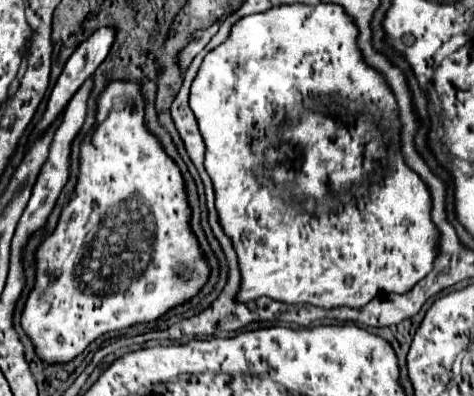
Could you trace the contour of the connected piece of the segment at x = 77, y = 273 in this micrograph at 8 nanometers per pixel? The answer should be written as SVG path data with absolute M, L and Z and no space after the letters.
M119 79L109 81L107 87L97 95L95 127L93 127L91 133L85 135L85 139L81 139L81 145L79 145L79 177L77 177L77 185L75 185L75 195L63 207L55 231L49 233L35 251L35 285L29 291L25 307L21 311L21 327L23 327L25 335L31 339L33 347L35 347L35 355L47 365L67 363L67 361L75 359L79 353L83 353L85 347L91 341L95 341L97 337L101 337L109 331L129 327L129 325L155 321L161 315L165 315L169 309L187 303L189 299L193 299L205 287L205 283L209 281L209 275L211 275L211 267L205 259L203 249L199 247L195 233L191 231L191 205L187 201L185 179L183 179L177 163L165 153L159 139L145 125L145 99L141 95L139 81L119 81Z

